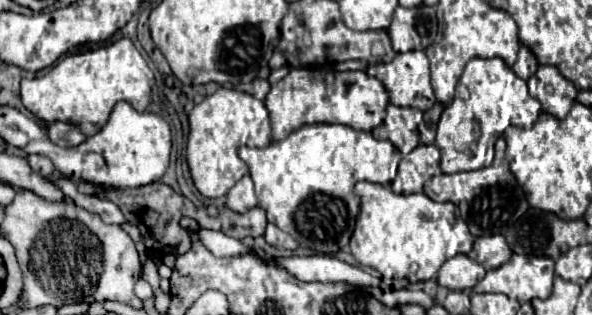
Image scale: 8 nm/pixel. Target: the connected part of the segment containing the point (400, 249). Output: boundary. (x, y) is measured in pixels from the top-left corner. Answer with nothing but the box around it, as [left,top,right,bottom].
[351,175,475,282]

